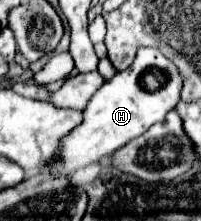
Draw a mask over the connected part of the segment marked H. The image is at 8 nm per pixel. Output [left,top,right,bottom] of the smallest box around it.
[49,48,183,174]

